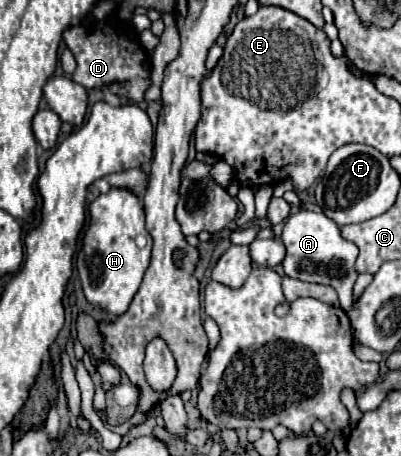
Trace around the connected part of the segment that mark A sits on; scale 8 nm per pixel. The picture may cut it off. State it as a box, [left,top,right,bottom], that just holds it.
[281,209,359,311]

